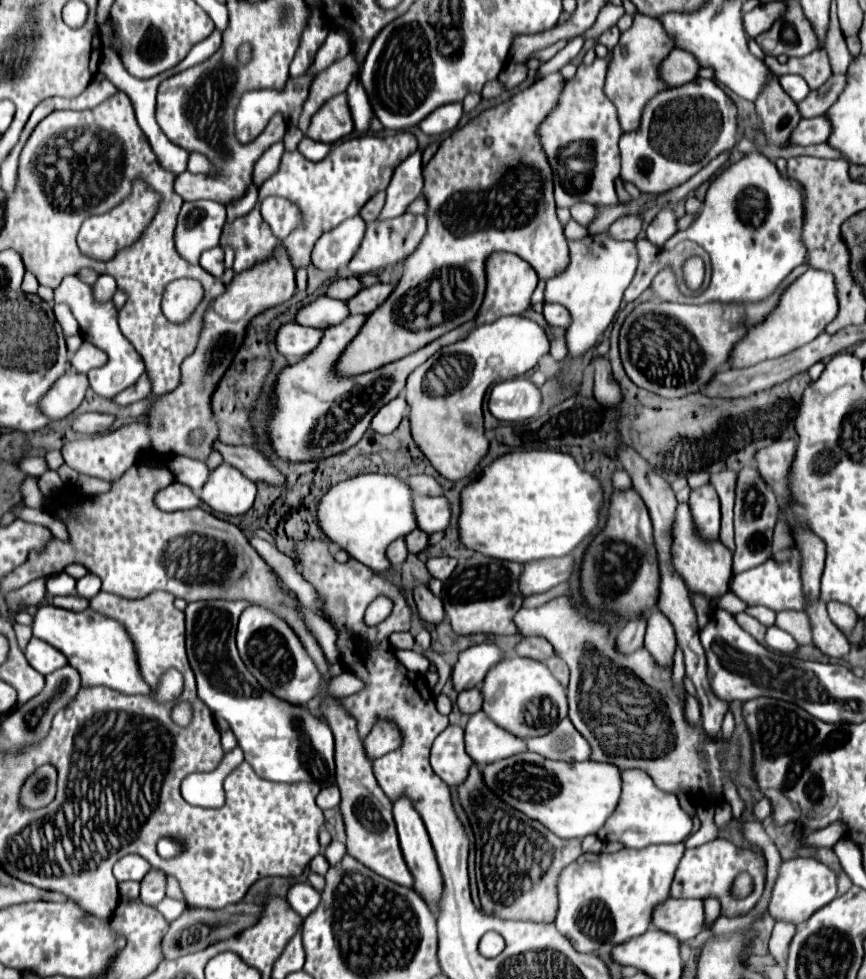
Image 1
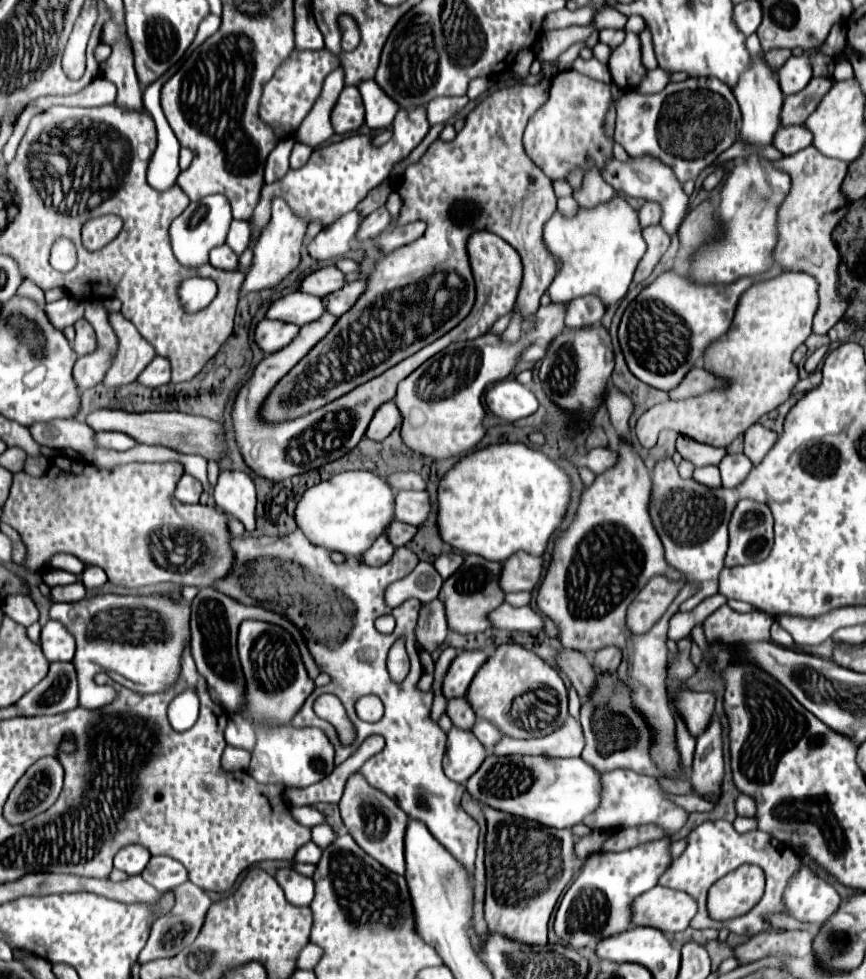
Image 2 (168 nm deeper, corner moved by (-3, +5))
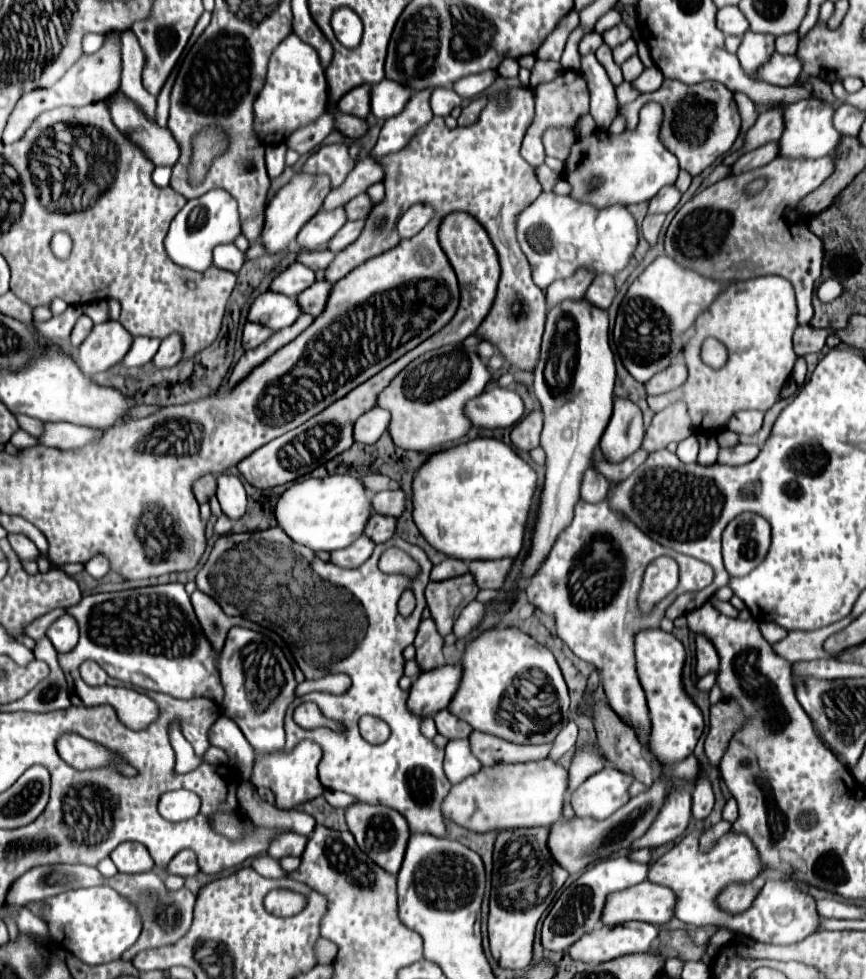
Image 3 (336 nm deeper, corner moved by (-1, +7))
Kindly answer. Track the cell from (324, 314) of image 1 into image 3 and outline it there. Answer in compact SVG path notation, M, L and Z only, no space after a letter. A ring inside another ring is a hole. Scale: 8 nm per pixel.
M261 293L249 307L247 321L265 325L273 331L289 327L301 315L295 297L285 297L281 293Z

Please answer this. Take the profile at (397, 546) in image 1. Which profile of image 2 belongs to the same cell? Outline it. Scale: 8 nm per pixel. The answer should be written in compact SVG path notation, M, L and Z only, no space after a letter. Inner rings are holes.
M381 535L361 559L365 563L369 563L369 565L383 565L383 563L387 563L387 559L391 559L391 555L395 553L395 549L397 547L391 545L385 535Z

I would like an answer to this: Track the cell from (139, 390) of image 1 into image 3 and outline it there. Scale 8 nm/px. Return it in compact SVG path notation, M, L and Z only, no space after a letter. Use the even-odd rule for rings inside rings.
M173 333L173 337L165 337L161 341L161 347L159 347L157 355L153 357L153 363L157 367L161 367L161 369L163 367L173 367L173 365L177 365L183 359L181 353L183 353L181 337L177 337L177 333Z

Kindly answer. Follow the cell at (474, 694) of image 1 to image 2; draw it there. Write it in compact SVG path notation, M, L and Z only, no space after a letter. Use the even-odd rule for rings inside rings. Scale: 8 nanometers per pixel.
M467 697L449 699L447 713L449 713L453 725L459 727L459 729L471 729L473 723L475 723L475 713L473 713L471 703L467 701Z

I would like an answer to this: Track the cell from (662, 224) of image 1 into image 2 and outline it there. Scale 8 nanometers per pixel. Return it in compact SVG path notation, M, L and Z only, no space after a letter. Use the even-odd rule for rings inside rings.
M641 157L641 159L629 159L627 163L619 163L617 159L611 159L607 163L607 167L603 169L603 179L619 193L625 193L625 185L629 185L629 195L631 197L643 197L647 201L657 201L661 205L661 227L669 233L669 235L677 235L679 225L683 223L683 219L687 217L687 201L689 197L683 193L681 183L675 179L673 171L663 165L661 161L653 159L653 157Z

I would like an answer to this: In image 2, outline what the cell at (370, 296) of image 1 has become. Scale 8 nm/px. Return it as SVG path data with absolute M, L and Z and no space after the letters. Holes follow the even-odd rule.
M351 281L347 283L343 289L335 291L333 295L327 295L325 297L325 303L327 303L327 311L333 313L333 315L343 315L347 313L355 301L359 299L359 295L363 295L363 291L367 291L367 281Z

